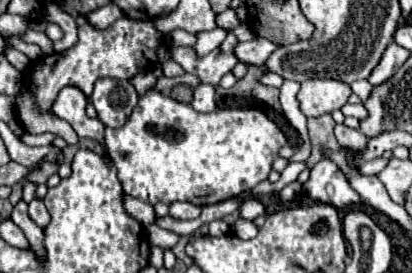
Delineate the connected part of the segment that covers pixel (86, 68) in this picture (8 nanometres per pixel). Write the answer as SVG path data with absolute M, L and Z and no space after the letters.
M123 16L105 30L95 30L87 22L81 22L79 42L65 52L59 52L59 54L55 52L55 54L35 60L29 66L29 70L23 74L23 84L35 96L35 106L39 114L45 114L45 112L51 112L51 106L57 100L59 90L65 86L75 86L87 98L91 98L93 84L101 76L129 80L137 76L139 72L153 70L153 66L159 64L157 48L165 44L165 40L167 40L167 34L159 32L155 24L149 20L143 22L143 20L131 20Z

